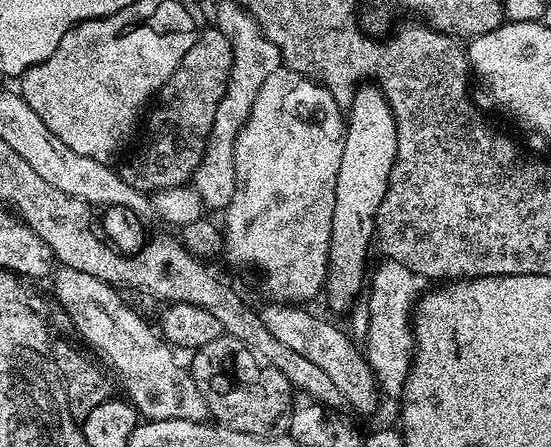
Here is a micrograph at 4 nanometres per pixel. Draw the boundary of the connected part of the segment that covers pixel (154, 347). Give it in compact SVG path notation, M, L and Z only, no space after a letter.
M61 265L55 271L56 298L68 313L72 326L100 353L112 361L114 369L124 381L127 401L136 407L141 419L149 422L158 420L194 420L205 422L210 417L206 398L199 392L197 382L187 369L180 367L173 347L164 341L149 319L138 316L122 300L120 290L111 282L98 280L90 272Z

